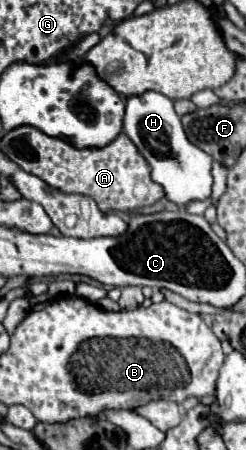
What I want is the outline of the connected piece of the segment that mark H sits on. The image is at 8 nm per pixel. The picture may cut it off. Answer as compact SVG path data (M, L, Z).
M148 91L140 97L126 101L124 133L138 147L140 155L150 165L150 177L164 189L164 197L176 207L184 209L192 201L204 201L212 195L212 155L192 145L182 129L180 117L168 97L156 91Z

